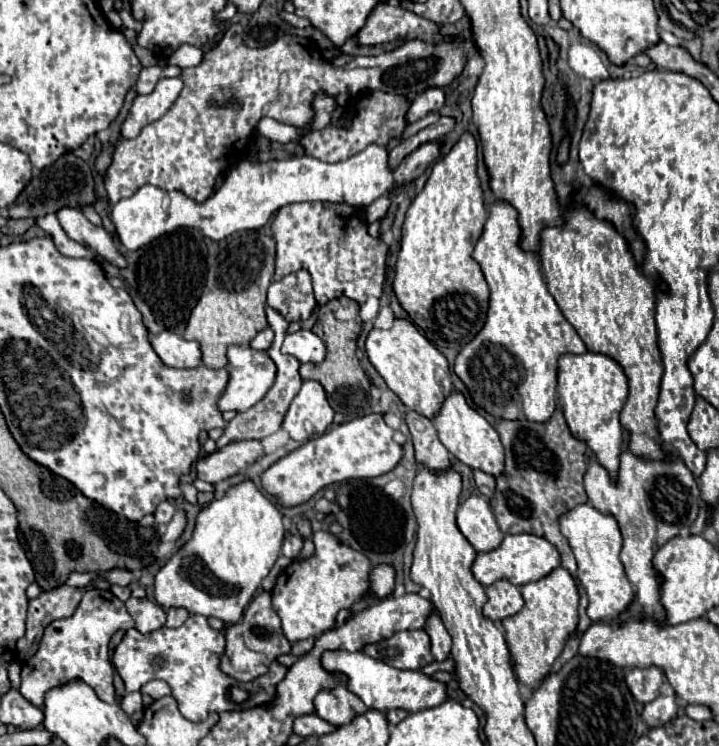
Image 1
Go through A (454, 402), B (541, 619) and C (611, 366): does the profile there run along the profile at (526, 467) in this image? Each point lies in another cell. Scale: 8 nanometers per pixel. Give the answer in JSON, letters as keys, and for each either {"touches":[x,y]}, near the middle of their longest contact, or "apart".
{"A":{"touches":[504,451]},"B":{"touches":[568,572]},"C":{"touches":[571,431]}}

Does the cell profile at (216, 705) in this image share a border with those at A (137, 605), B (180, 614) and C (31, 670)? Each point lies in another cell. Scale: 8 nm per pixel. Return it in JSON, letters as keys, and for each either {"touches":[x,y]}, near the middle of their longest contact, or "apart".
{"A":{"touches":[148,632]},"B":{"touches":[178,626]},"C":{"touches":[112,663]}}

